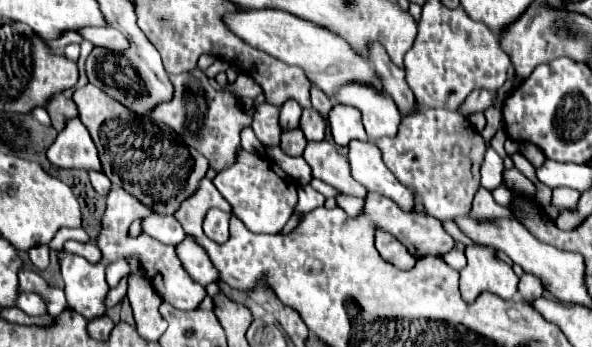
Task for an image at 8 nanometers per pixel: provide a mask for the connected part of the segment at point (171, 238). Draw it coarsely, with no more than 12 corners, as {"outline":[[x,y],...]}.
{"outline":[[147,216],[143,232],[177,246],[187,238],[175,216]]}

